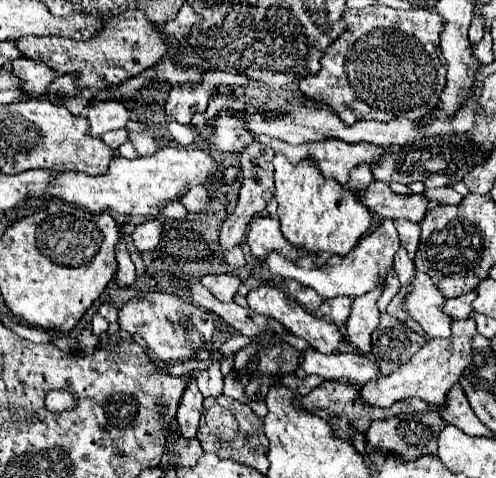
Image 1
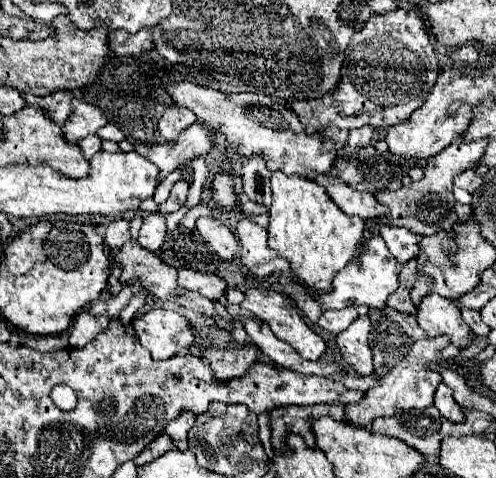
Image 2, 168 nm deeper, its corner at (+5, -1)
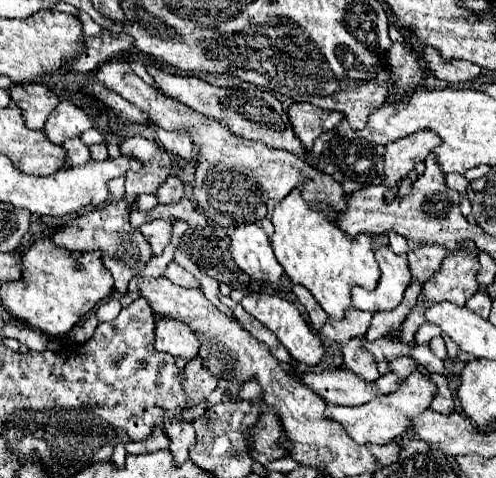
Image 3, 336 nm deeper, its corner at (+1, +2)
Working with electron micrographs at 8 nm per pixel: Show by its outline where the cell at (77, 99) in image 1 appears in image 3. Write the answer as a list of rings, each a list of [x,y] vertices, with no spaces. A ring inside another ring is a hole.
[[[30,83],[30,85],[12,85],[10,87],[12,101],[24,111],[24,119],[28,127],[42,129],[46,125],[46,119],[60,103],[60,97],[42,83]]]

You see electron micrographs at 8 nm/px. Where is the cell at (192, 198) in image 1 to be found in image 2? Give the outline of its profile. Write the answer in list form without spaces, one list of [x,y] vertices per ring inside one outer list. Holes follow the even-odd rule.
[[[178,180],[174,186],[172,186],[172,192],[168,196],[168,200],[164,204],[158,206],[158,210],[162,214],[170,214],[170,212],[178,212],[184,202],[186,202],[186,194],[188,194],[188,182],[186,180]]]

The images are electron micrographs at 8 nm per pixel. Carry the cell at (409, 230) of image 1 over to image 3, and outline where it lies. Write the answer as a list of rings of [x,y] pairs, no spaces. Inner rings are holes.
[[[388,231],[388,239],[390,239],[390,249],[396,255],[404,255],[404,253],[408,253],[410,247],[414,247],[414,243],[410,239],[406,239],[406,237],[402,237],[402,235],[394,233],[394,231]]]

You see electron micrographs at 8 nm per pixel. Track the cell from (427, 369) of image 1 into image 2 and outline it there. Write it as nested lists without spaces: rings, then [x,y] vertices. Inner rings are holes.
[[[438,336],[438,338],[428,338],[428,340],[418,340],[410,354],[400,362],[396,364],[382,380],[380,380],[380,386],[372,388],[366,392],[364,400],[362,402],[356,402],[356,404],[348,404],[346,406],[346,424],[352,424],[352,426],[370,426],[374,418],[378,416],[392,416],[394,412],[398,410],[404,410],[404,408],[426,408],[426,406],[432,406],[434,402],[434,392],[438,388],[438,384],[442,382],[442,376],[438,372],[432,372],[430,370],[430,362],[440,362],[442,360],[438,358],[438,352],[448,346],[450,340],[446,336]]]

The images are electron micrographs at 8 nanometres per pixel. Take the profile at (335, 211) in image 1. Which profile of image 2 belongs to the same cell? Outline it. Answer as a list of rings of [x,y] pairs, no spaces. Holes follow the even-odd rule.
[[[282,172],[272,174],[268,246],[276,250],[280,258],[290,262],[290,272],[308,290],[320,294],[332,290],[334,276],[358,258],[362,234],[364,220],[346,216],[320,184],[304,176],[286,176]]]

